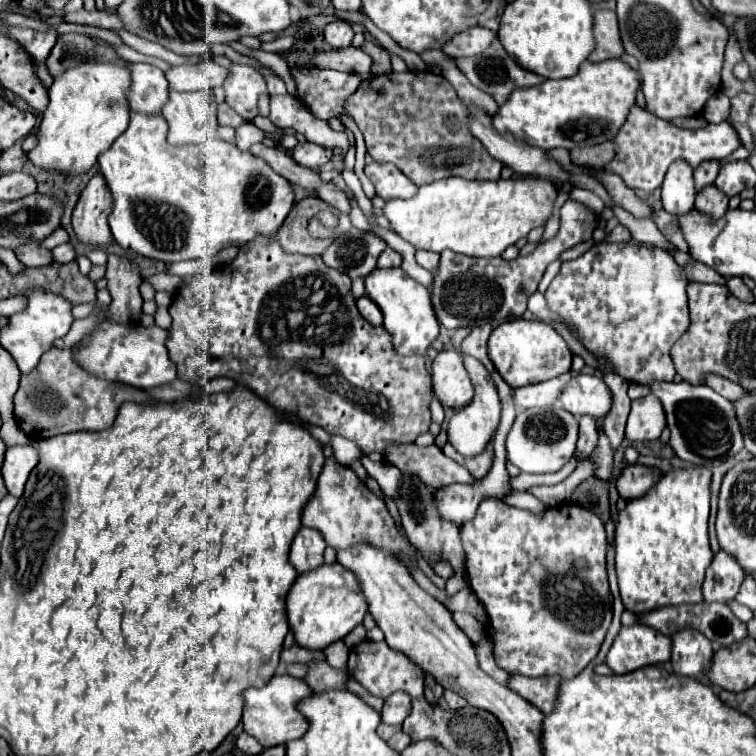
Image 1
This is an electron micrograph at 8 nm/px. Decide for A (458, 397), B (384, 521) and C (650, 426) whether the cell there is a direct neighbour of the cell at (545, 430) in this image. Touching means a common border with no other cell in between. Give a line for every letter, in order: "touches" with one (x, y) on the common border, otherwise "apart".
A: apart
B: apart
C: apart

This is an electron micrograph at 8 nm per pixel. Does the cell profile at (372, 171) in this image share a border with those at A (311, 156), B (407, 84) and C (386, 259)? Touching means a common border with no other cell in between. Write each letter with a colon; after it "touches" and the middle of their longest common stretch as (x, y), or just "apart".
A: apart
B: touches (399, 169)
C: apart

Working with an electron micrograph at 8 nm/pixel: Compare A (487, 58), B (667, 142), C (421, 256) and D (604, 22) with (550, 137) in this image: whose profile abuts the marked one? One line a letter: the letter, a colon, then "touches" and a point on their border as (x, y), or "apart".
A: touches (521, 88)
B: touches (624, 122)
C: apart
D: touches (603, 60)

